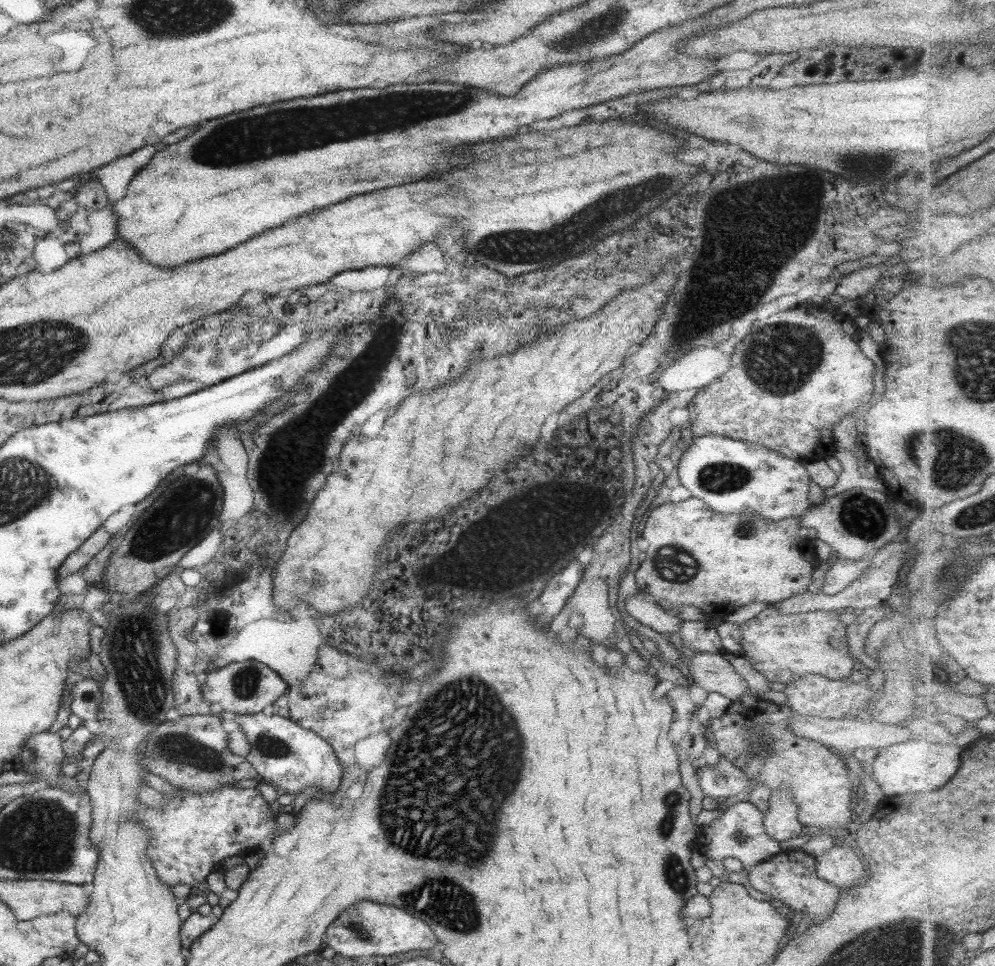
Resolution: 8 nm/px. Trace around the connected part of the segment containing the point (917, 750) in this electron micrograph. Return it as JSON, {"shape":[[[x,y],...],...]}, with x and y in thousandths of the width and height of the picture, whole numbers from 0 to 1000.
{"shape":[[[914,767],[897,770],[884,776],[872,795],[872,802],[880,810],[889,825],[919,822],[930,818],[944,818],[954,810],[966,795],[969,774],[958,770],[930,770]]]}

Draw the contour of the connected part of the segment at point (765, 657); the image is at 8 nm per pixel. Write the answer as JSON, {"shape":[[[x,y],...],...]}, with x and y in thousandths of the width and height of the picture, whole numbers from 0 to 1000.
{"shape":[[[771,627],[768,631],[765,631],[761,638],[743,646],[745,649],[745,675],[746,681],[751,682],[755,686],[755,689],[764,696],[769,703],[771,703],[774,707],[776,706],[785,706],[791,707],[795,706],[795,704],[801,704],[801,702],[807,698],[815,697],[822,698],[825,700],[829,700],[832,703],[849,703],[853,698],[855,698],[856,694],[860,692],[864,692],[865,688],[859,686],[859,683],[856,683],[853,680],[853,674],[851,674],[851,668],[849,664],[848,650],[845,643],[843,643],[843,636],[845,634],[839,633],[816,633],[809,634],[803,636],[786,636],[783,631],[780,631],[779,628]]]}

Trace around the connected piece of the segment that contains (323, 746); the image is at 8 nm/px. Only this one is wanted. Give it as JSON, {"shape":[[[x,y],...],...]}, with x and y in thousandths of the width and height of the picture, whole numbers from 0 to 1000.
{"shape":[[[259,737],[236,740],[234,745],[252,772],[246,786],[258,799],[260,808],[270,811],[278,819],[288,822],[296,822],[309,815],[317,815],[320,820],[322,817],[324,822],[342,819],[346,793],[339,787],[333,771],[316,758],[277,739],[267,741]]]}

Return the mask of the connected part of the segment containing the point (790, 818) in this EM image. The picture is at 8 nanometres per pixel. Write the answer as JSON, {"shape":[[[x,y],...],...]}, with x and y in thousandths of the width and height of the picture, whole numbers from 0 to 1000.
{"shape":[[[775,818],[773,837],[767,845],[766,855],[769,864],[783,873],[801,866],[809,856],[800,849],[801,833],[795,829],[793,818]]]}

